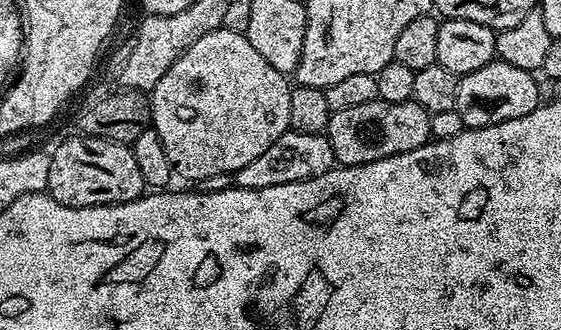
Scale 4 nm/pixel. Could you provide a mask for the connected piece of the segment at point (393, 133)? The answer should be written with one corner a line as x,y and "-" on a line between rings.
376,99
367,101
367,105
354,105
352,109
339,109
333,112
324,134
329,137
329,144
333,150
333,158
340,166
354,167
367,165
371,161
379,161
383,157
391,157
399,153
407,153
411,149
419,149
431,139
430,114
423,109
423,105
413,102
412,99
402,103
392,103

